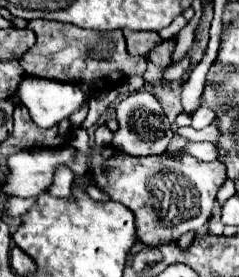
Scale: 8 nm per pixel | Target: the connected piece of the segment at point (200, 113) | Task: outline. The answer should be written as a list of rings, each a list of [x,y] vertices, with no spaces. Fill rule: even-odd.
[[[201,106],[191,115],[191,127],[200,130],[212,123],[215,115],[215,112],[211,109]]]

